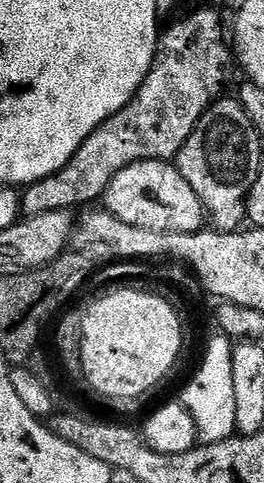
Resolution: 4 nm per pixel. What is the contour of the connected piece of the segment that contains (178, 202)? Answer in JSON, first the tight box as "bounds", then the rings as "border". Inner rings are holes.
{"bounds":[102,160,206,232],"border":[[[168,160],[135,162],[122,168],[122,172],[118,172],[118,176],[114,176],[114,180],[108,185],[108,191],[104,194],[102,202],[108,213],[113,214],[118,220],[154,232],[198,232],[206,226],[204,205],[198,200],[194,188],[186,184],[179,170]]]}

